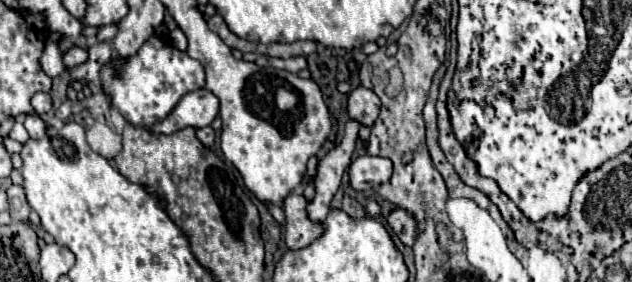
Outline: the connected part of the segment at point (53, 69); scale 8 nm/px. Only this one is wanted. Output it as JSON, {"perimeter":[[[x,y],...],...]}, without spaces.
{"perimeter":[[[48,38],[46,40],[46,46],[44,46],[44,54],[40,58],[40,64],[42,64],[42,70],[50,76],[50,78],[56,78],[64,72],[64,62],[62,62],[62,54],[58,50],[58,46]]]}

